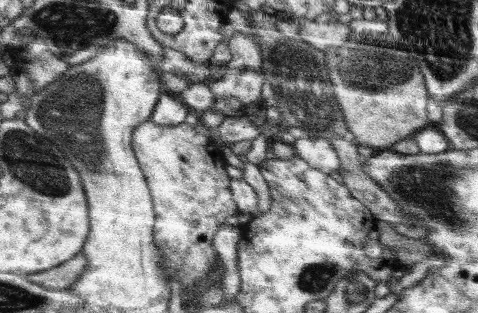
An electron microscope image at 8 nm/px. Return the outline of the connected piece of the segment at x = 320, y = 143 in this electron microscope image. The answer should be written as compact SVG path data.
M302 137L293 143L295 155L303 161L307 161L311 167L327 173L327 175L339 174L341 162L335 148L327 138Z

